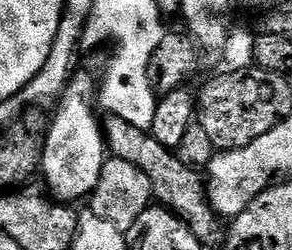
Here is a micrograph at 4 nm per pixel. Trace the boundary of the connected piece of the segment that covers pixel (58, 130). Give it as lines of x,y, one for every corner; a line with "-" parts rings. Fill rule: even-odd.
74,73
69,85
59,99
61,107
49,126
49,134
43,138
40,173
45,173
45,182
49,185
48,193
54,199
66,204
76,203
76,198
88,199
99,184
103,164
107,160
107,139
102,123
93,115
95,99
99,94
99,82
89,74

